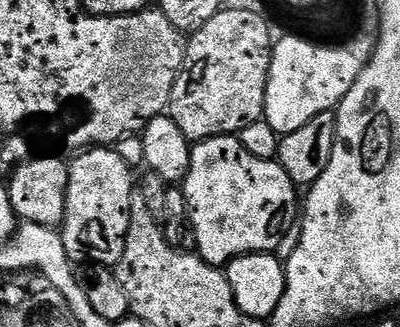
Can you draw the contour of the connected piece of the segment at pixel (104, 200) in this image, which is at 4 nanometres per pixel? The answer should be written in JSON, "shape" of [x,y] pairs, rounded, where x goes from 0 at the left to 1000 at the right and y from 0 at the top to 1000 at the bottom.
{"shape":[[[233,450],[183,477],[170,508],[165,657],[155,722],[165,780],[185,801],[223,798],[223,813],[288,817],[305,792],[325,694],[333,508],[310,495],[280,450]]]}

